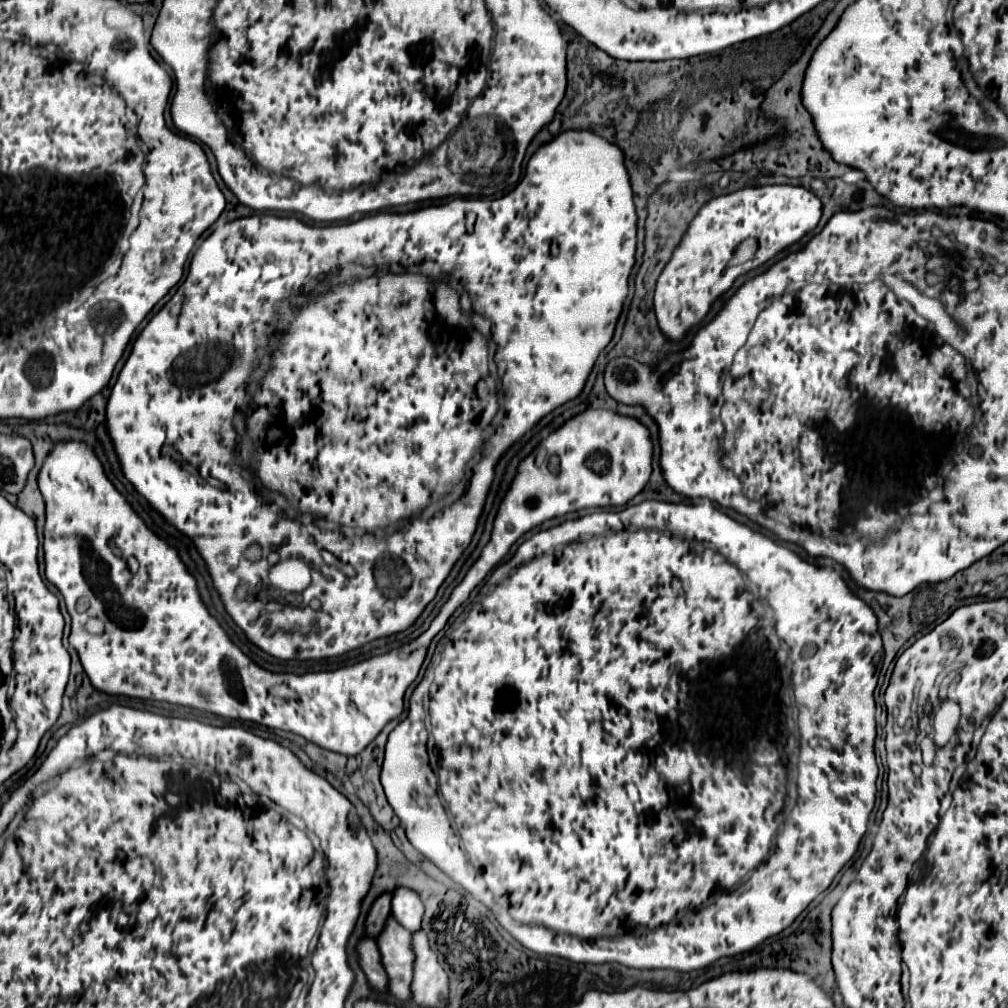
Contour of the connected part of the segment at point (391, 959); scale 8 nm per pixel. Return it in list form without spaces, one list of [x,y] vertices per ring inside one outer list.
[[[392,915],[388,917],[384,931],[378,935],[378,951],[382,957],[382,967],[388,975],[388,991],[400,999],[410,999],[412,981],[412,933],[408,933]]]

